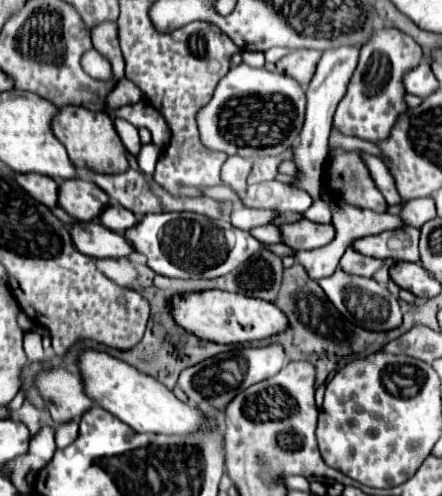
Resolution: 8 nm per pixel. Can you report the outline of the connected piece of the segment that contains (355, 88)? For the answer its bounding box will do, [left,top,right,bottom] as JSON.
[333,28,423,143]

